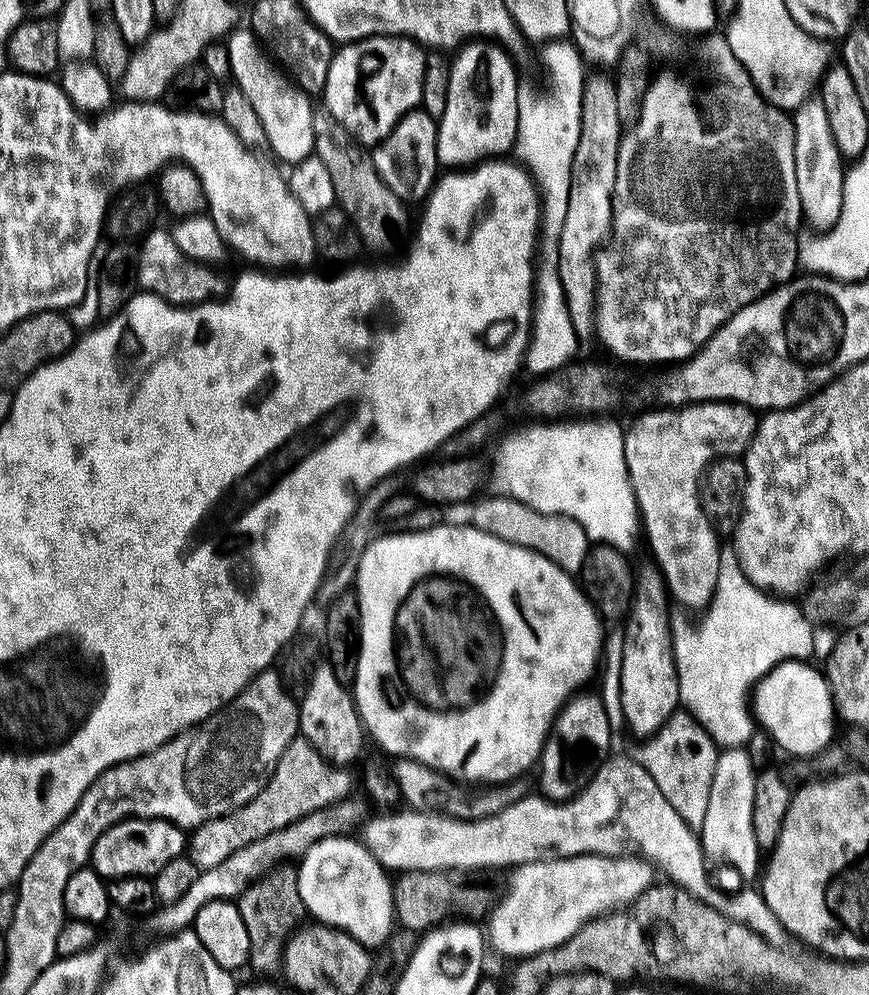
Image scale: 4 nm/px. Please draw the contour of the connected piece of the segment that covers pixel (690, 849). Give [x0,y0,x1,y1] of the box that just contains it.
[420,755,790,948]

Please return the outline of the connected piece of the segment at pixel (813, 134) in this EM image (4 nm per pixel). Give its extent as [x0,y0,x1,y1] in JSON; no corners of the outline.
[792,100,844,230]

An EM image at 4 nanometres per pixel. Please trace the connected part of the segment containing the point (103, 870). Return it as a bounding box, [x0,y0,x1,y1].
[90,818,186,878]

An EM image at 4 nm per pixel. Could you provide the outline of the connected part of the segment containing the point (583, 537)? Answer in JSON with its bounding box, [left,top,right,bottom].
[471,496,590,574]

